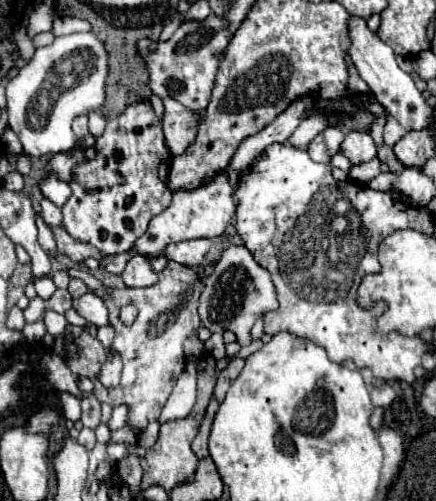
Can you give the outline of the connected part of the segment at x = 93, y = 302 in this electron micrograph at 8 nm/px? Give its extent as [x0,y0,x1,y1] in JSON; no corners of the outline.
[76,292,108,326]

